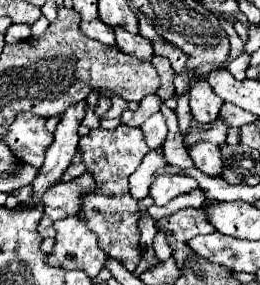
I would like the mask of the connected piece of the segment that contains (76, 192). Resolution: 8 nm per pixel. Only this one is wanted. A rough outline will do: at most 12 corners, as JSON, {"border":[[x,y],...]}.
{"border":[[90,174],[56,184],[42,196],[44,214],[62,220],[96,190]]}

